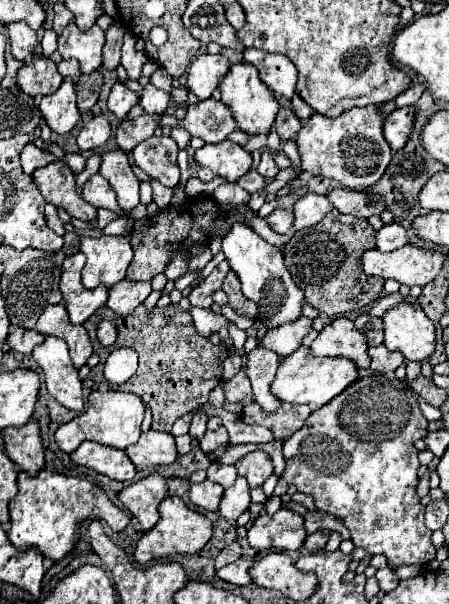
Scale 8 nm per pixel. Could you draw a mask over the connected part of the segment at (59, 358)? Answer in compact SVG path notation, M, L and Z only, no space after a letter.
M47 337L33 349L37 365L45 373L49 393L67 409L82 411L82 381L71 363L67 343L57 337Z

